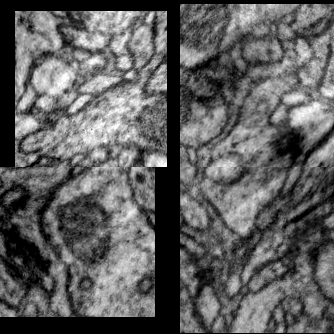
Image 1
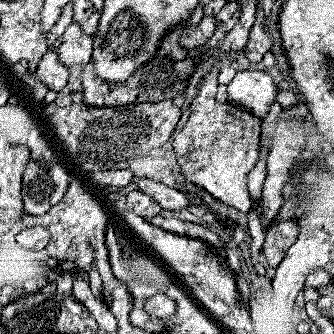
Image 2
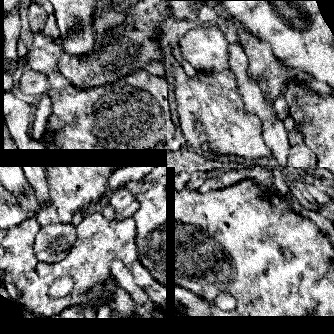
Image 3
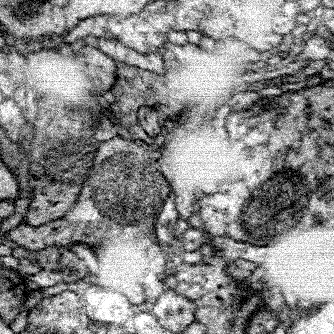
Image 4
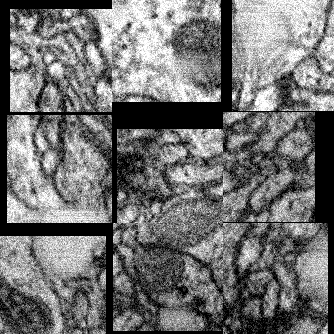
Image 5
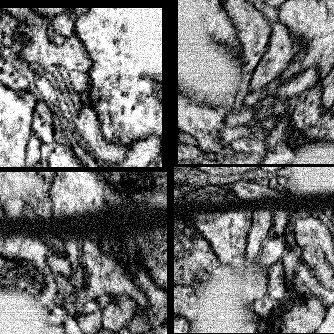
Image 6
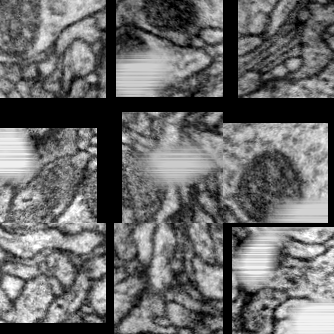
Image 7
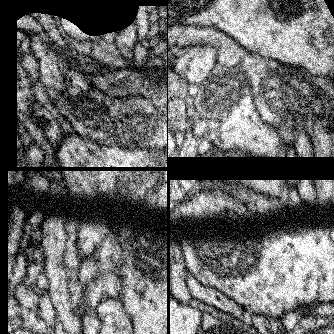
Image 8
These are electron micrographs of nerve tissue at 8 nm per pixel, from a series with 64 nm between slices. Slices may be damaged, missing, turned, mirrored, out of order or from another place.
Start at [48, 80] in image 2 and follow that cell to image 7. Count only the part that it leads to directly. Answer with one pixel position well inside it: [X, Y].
[60, 268]

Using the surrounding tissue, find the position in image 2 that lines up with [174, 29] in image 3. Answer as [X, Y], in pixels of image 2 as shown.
[233, 64]

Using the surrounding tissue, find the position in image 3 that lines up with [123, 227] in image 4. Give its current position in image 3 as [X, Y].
[95, 143]

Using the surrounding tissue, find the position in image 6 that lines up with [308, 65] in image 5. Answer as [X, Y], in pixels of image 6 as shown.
[317, 95]

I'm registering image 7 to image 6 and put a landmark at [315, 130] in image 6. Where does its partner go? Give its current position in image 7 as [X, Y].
[256, 314]

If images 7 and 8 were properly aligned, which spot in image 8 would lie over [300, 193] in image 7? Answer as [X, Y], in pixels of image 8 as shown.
[241, 272]

